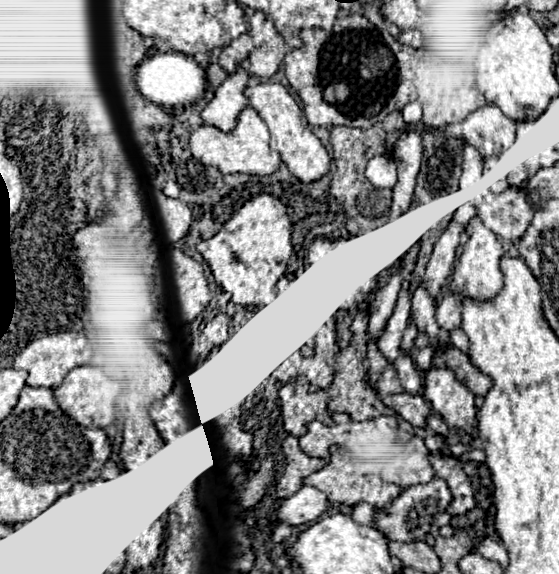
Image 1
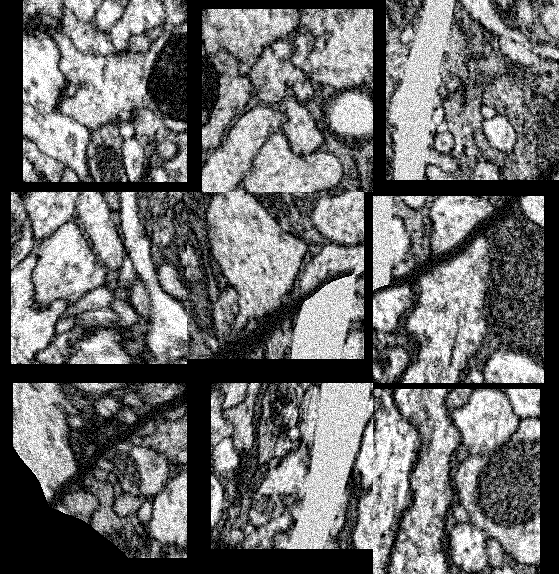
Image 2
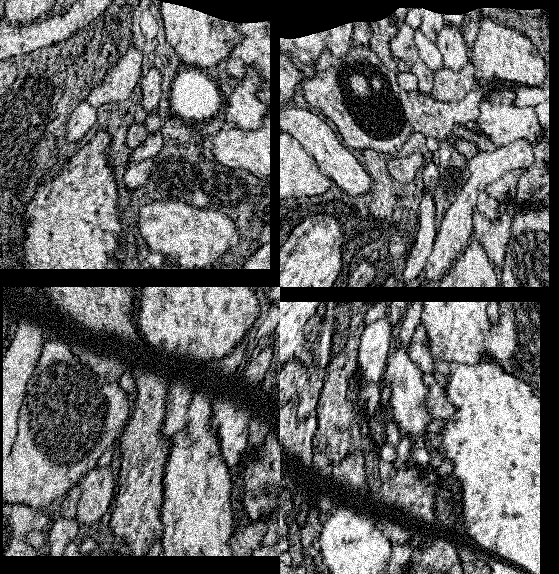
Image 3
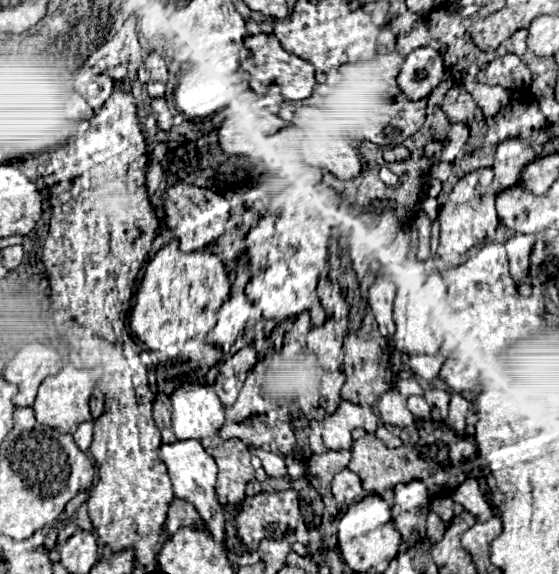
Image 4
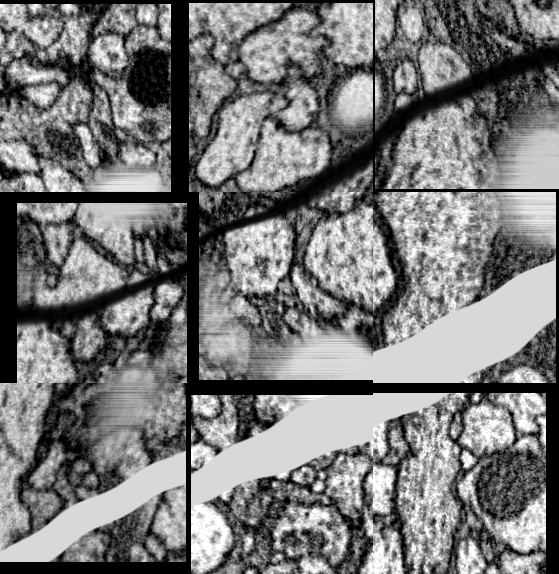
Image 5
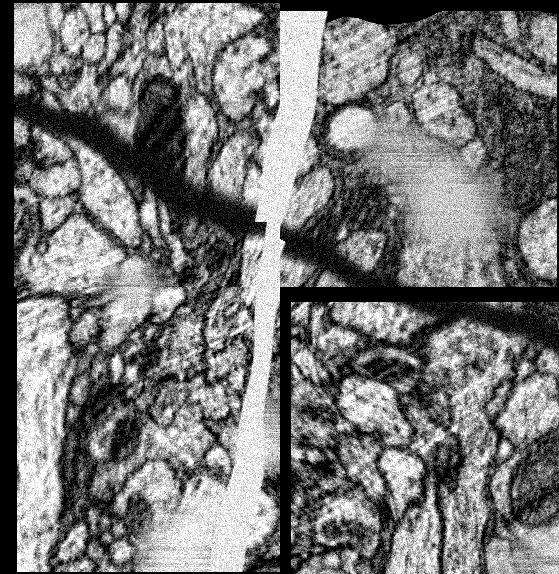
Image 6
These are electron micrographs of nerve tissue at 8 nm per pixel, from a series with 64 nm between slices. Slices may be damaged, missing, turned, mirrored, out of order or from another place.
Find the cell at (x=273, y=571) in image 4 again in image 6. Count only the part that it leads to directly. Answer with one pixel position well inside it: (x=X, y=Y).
(x=350, y=557)

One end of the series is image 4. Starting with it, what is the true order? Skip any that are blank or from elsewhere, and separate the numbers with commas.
4, 5, 6, 3, 2, 1

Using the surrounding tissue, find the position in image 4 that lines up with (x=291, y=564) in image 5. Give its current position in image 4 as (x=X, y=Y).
(x=289, y=556)

